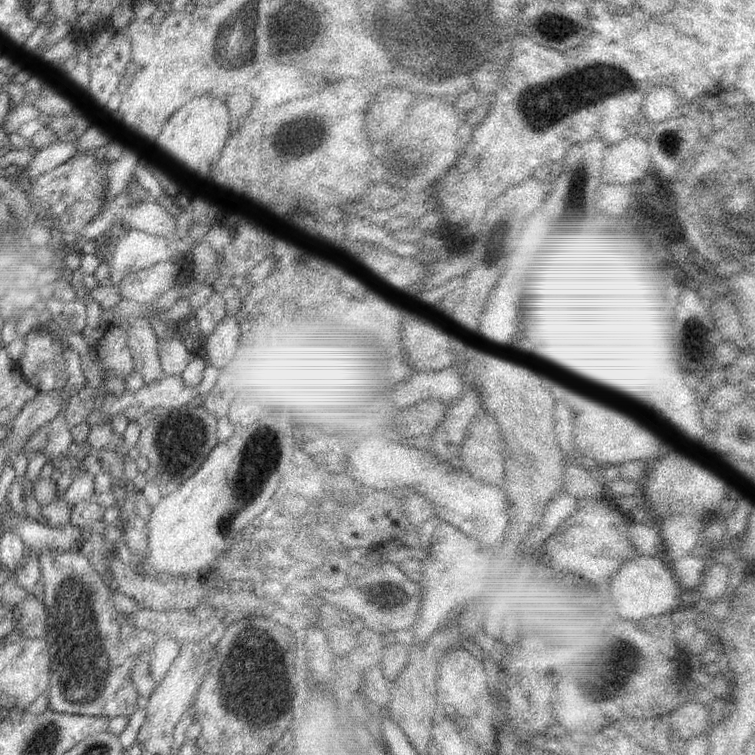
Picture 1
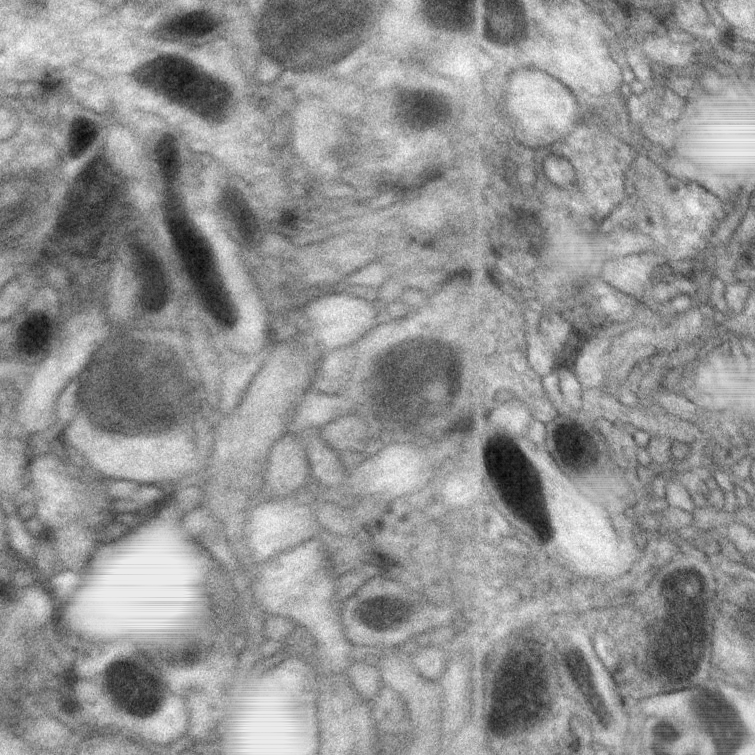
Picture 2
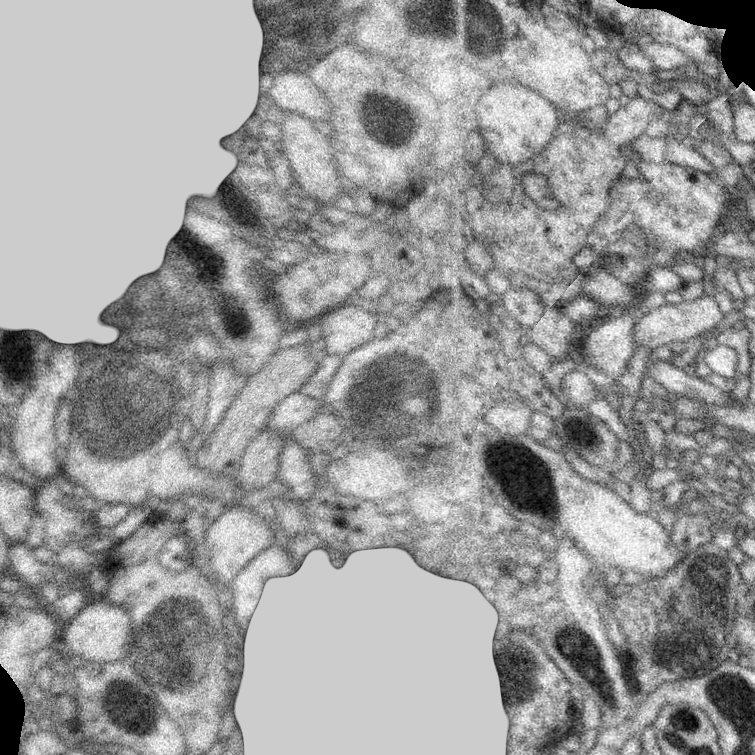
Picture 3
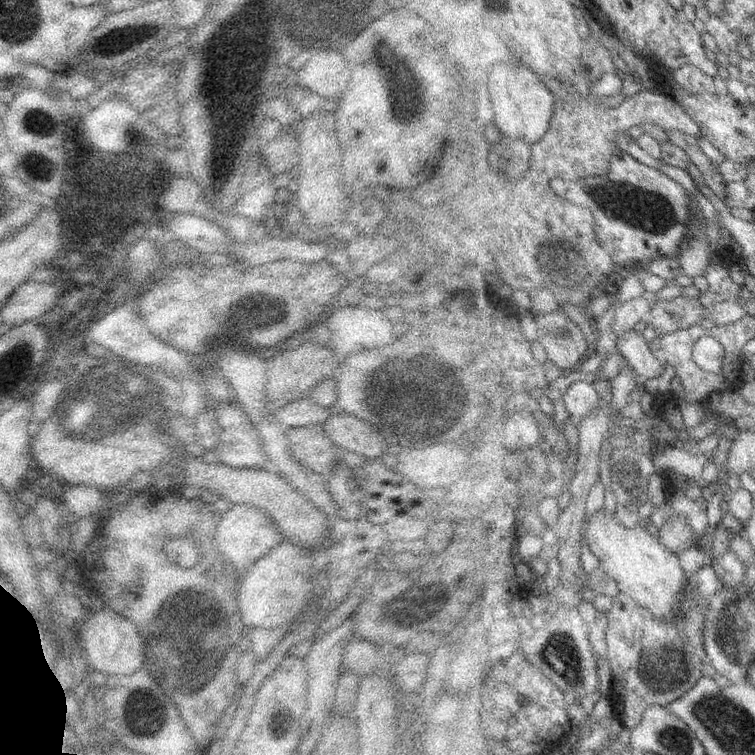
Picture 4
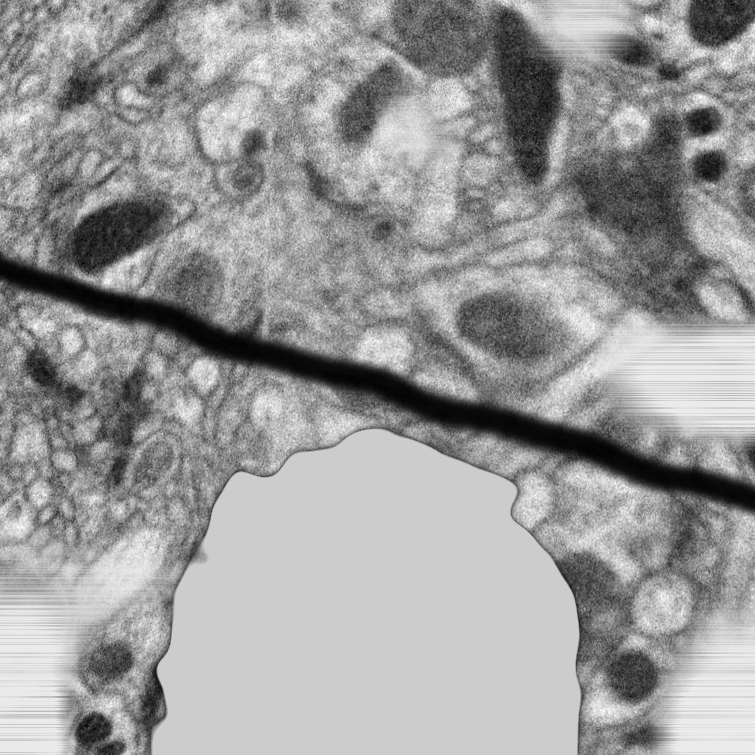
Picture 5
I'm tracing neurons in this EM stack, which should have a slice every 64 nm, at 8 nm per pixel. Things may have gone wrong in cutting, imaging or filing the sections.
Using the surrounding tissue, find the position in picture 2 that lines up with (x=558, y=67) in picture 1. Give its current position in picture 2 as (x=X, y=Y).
(x=202, y=61)

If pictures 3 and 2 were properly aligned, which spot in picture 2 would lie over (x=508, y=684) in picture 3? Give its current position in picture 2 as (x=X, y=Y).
(x=517, y=700)

